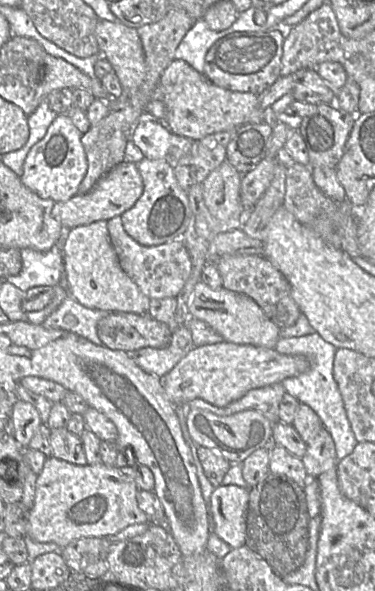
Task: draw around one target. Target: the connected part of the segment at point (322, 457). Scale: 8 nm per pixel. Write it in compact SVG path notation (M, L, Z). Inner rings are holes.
M322 428L313 441L307 444L306 453L301 459L309 479L317 479L323 472L337 466L339 460L335 444L325 428Z

